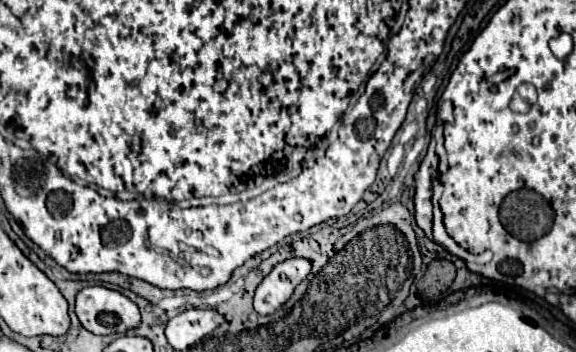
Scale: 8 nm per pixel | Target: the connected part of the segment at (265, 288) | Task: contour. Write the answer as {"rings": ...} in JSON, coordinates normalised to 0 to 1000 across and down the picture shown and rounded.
{"rings":[[[500,733],[479,750],[451,801],[441,835],[441,881],[448,892],[472,892],[510,830],[510,818],[538,778],[538,744],[528,733]]]}

